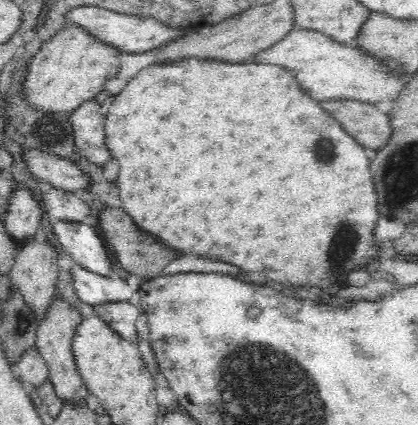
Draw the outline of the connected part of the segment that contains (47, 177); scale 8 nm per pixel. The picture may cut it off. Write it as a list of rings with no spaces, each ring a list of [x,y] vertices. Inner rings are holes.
[[[21,150],[25,167],[36,179],[49,182],[54,188],[74,192],[89,185],[89,177],[73,161],[51,152]]]

